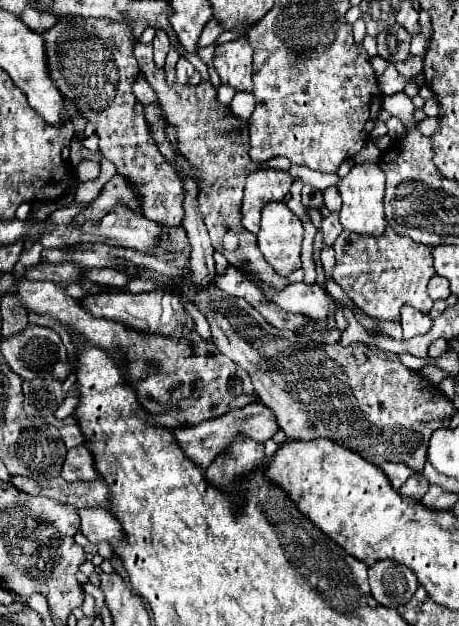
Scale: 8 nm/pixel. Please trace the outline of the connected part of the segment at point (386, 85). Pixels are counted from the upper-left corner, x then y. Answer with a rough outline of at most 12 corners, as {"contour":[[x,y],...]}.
{"contour":[[387,61],[378,77],[384,94],[402,92],[408,80]]}

